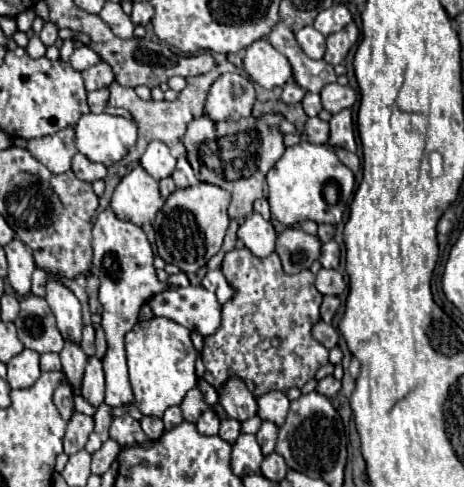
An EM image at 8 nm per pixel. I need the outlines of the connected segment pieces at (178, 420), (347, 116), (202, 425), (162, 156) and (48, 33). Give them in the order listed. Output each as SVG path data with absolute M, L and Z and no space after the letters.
M170 406L170 408L164 412L162 420L164 420L164 426L166 426L166 430L172 430L174 426L182 424L182 422L184 422L184 416L182 416L182 410L180 410L180 406Z
M350 108L338 112L330 120L330 140L332 146L342 146L350 152L356 152L356 138L354 138L354 124L352 124L352 112Z
M208 408L208 410L200 416L200 420L196 422L196 426L198 426L198 432L200 432L200 434L212 436L212 434L218 434L220 418L218 418L218 414L216 414L212 408Z
M150 142L140 158L140 164L152 178L162 180L172 174L176 166L176 158L170 154L170 148L164 142Z
M48 20L40 32L40 40L46 44L46 46L52 46L54 40L58 38L58 26L54 26L52 20Z

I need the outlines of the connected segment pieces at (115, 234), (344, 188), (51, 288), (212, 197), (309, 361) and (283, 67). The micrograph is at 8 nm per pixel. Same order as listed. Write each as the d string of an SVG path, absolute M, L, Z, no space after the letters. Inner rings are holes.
M110 208L102 210L96 218L96 224L92 228L92 248L94 248L94 260L92 260L92 274L100 278L100 304L104 308L102 312L102 328L106 332L108 340L108 352L104 356L104 374L106 374L106 404L116 408L128 402L134 402L132 388L128 382L128 370L126 370L126 350L124 350L124 336L126 332L138 322L138 314L142 304L146 304L154 294L162 292L166 288L164 282L158 280L156 268L152 264L154 254L152 246L140 226L136 226L130 220L120 220Z
M300 142L286 148L284 156L266 176L270 188L270 210L272 216L284 226L294 226L304 220L314 220L318 224L338 224L346 212L346 200L354 196L354 174L346 168L338 156L328 150L328 146L318 146L312 142Z
M50 278L46 284L46 302L54 310L58 330L64 338L70 338L74 342L80 342L82 338L82 314L80 314L80 302L74 296L70 288L66 288L60 280Z
M200 182L190 188L176 190L166 198L162 210L154 220L156 250L164 262L180 266L184 272L196 272L220 250L228 230L230 194L220 186Z
M234 248L226 254L222 262L222 272L230 286L234 288L234 296L222 306L222 326L218 334L204 338L202 360L206 366L204 378L214 386L220 388L228 376L240 376L248 390L258 398L270 390L288 392L290 388L302 388L310 378L314 378L316 370L328 362L328 350L312 338L312 326L320 320L320 304L322 294L318 294L314 286L314 274L310 270L302 270L298 274L286 274L282 270L278 254L270 254L266 258L254 256L248 248ZM278 336L280 346L272 348L270 340Z
M260 38L246 48L244 70L252 82L264 88L284 86L292 78L292 66L288 58L280 54L266 38Z

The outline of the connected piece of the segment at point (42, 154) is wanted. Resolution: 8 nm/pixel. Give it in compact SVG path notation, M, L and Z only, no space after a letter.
M64 128L56 134L38 140L28 140L26 148L38 162L42 162L54 174L70 170L72 156L78 152L74 144L74 128Z

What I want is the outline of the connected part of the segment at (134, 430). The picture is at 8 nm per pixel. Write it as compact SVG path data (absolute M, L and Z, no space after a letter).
M120 416L120 418L114 418L112 426L110 426L110 438L116 440L120 446L126 446L126 444L142 444L146 442L146 434L142 434L142 428L140 428L140 422L134 420L132 416Z

